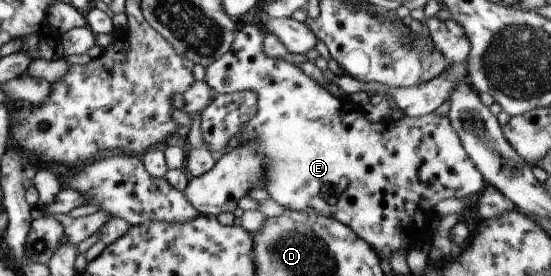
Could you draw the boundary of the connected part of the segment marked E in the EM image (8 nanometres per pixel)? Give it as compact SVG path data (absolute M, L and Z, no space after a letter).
M247 20L246 25L236 32L230 50L205 68L203 80L217 95L246 90L257 94L256 116L240 128L240 132L232 138L229 149L240 142L254 144L264 162L266 178L262 188L274 202L291 211L335 217L358 238L364 238L381 260L390 260L396 252L409 251L431 239L432 222L437 216L434 206L440 200L464 200L483 191L486 186L484 177L464 150L462 140L452 128L448 116L432 112L420 118L405 115L400 120L389 118L373 123L364 116L362 107L353 101L334 97L304 74L299 65L267 56L262 44L265 35L261 24Z

